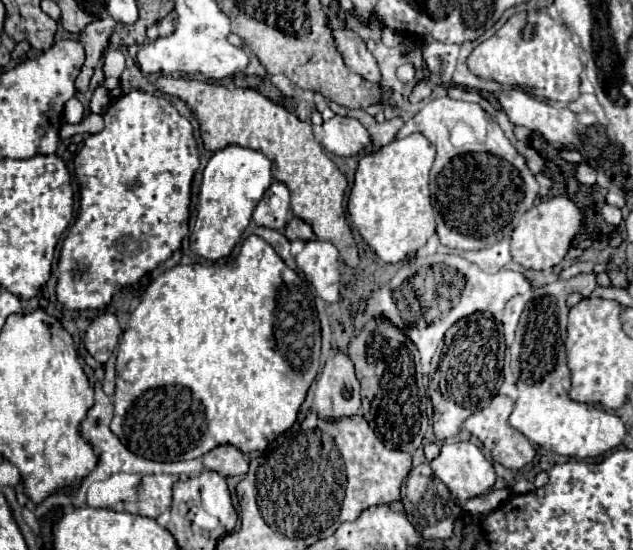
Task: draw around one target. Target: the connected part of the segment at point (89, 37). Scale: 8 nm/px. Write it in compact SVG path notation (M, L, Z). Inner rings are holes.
M101 18L101 20L95 20L95 22L89 22L81 34L81 40L85 42L85 52L87 52L87 58L85 58L85 64L75 80L75 88L79 92L87 92L89 88L89 80L93 76L93 70L95 66L99 64L101 60L101 54L103 50L107 48L109 44L109 36L113 34L115 30L115 20L113 18Z

